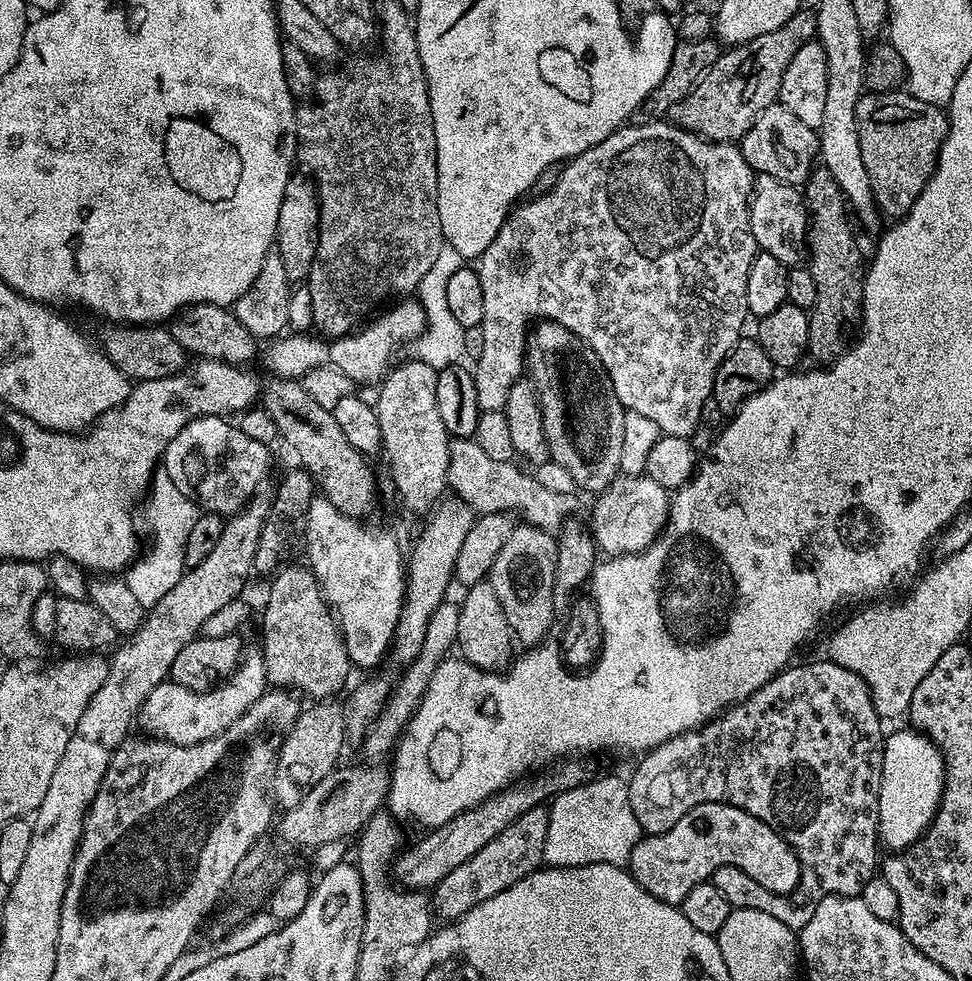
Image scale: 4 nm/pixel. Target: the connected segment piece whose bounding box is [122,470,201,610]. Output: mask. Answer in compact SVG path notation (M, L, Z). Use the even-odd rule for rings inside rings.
M163 470L153 472L152 483L148 485L146 499L142 504L142 512L143 508L144 520L148 523L148 536L152 541L149 542L148 549L145 552L143 549L136 559L128 565L122 579L127 582L131 592L138 597L138 601L147 610L153 608L162 598L166 598L166 594L170 594L170 590L174 590L174 586L178 586L178 582L184 577L186 542L190 538L190 530L194 526L194 522L198 522L201 509L193 500L186 498L186 494L182 494L182 490L178 490L178 486L174 486L174 482L170 482L170 474L166 474Z

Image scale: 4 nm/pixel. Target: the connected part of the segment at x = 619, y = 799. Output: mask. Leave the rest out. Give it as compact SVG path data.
M600 776L571 788L551 801L544 843L544 864L553 868L581 868L587 864L627 865L642 829L630 810L627 779Z

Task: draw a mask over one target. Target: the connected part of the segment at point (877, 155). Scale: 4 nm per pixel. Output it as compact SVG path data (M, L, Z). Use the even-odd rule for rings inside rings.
M904 90L868 92L856 103L856 117L862 162L866 162L866 174L870 174L876 207L885 217L904 216L936 170L936 159L948 133L945 109L909 96Z

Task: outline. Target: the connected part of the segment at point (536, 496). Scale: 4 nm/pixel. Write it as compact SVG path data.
M456 438L448 446L448 488L451 489L468 508L477 513L486 512L511 512L515 514L523 523L534 524L537 528L547 528L556 530L563 525L564 521L573 515L576 508L577 497L573 494L556 494L551 490L546 490L536 481L531 471L523 472L520 468L515 468L512 460L497 462L496 459L488 457L482 446L478 446L475 438Z

